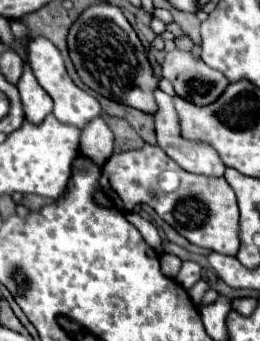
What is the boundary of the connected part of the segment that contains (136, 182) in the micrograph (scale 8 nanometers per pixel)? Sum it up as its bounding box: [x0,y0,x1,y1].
[100,145,240,257]

